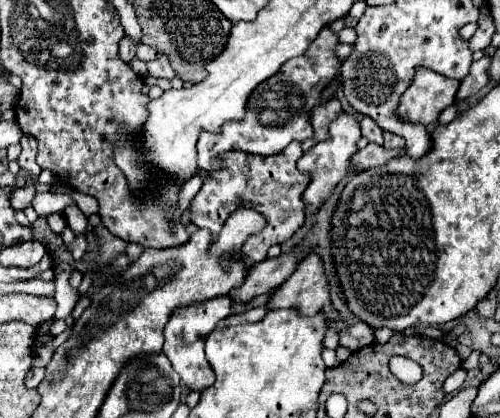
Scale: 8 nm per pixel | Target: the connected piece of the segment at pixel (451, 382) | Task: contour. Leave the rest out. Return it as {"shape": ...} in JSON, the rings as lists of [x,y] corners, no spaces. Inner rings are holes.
{"shape":[[[459,367],[453,375],[449,375],[449,377],[445,379],[445,385],[443,385],[445,391],[447,391],[447,393],[453,393],[455,389],[459,389],[459,387],[463,385],[463,381],[465,381],[465,373],[467,373],[467,371],[465,371],[463,367]]]}

